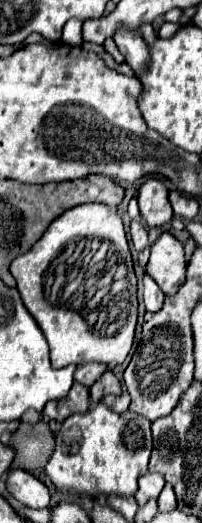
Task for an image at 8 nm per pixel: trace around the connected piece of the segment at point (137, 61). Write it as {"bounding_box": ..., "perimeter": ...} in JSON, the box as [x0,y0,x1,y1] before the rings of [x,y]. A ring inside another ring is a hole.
{"bounding_box":[113,28,149,74],"perimeter":[[[117,28],[117,32],[113,34],[113,40],[119,52],[125,56],[125,62],[135,70],[135,74],[141,72],[141,68],[145,68],[145,60],[149,60],[147,44],[141,38],[141,34],[129,28]]]}

